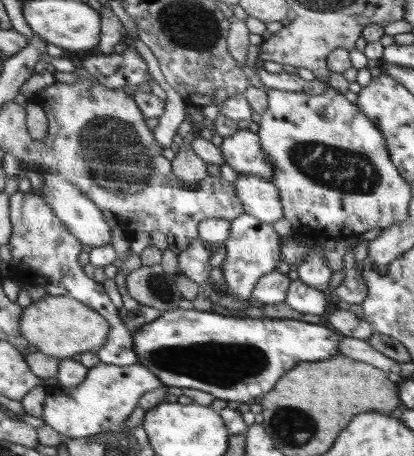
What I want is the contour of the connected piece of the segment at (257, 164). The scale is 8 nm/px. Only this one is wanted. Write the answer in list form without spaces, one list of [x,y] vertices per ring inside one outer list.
[[[238,130],[224,138],[220,146],[225,163],[239,174],[253,174],[275,182],[275,168],[262,152],[259,134],[251,130]]]

